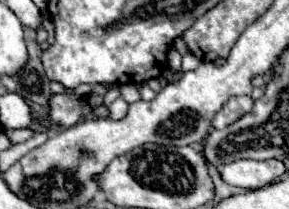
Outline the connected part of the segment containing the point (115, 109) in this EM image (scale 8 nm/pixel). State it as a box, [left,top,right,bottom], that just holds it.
[108,97,128,119]

